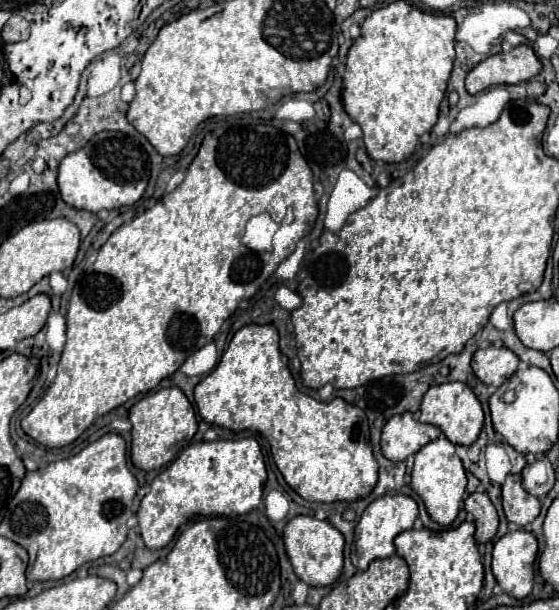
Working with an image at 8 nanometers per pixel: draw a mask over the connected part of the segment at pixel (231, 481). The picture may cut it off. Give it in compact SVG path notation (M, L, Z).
M255 438L189 444L153 480L149 494L139 504L137 518L145 546L167 546L179 526L197 516L241 516L253 512L261 502L265 480L265 462Z

